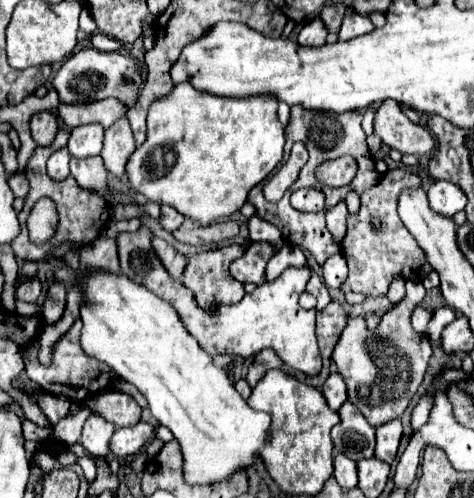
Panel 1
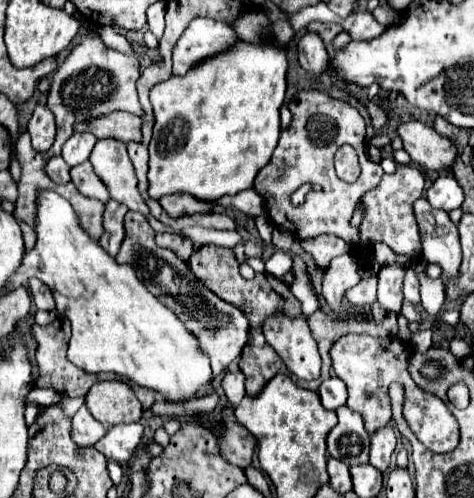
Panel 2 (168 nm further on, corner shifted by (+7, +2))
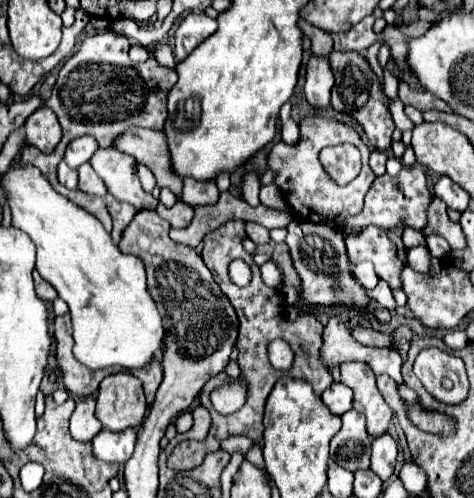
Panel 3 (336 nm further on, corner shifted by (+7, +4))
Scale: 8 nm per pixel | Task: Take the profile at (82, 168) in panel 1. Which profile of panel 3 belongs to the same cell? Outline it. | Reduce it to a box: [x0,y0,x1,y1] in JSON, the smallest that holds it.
[77,164,107,196]

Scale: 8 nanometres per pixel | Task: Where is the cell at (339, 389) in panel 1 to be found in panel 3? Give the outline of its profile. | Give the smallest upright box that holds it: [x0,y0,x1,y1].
[321,382,353,416]

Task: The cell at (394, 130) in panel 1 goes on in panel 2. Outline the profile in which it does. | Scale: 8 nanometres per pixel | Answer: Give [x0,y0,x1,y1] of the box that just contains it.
[397,122,457,170]

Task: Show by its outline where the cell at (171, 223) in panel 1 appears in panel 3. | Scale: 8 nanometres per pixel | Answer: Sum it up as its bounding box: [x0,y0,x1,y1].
[179,180,219,208]

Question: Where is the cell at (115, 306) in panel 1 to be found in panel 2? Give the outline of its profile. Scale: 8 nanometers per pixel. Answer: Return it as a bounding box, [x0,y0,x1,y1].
[9,190,211,402]

